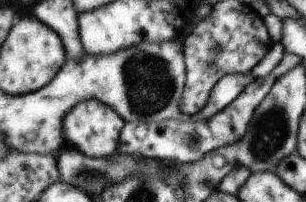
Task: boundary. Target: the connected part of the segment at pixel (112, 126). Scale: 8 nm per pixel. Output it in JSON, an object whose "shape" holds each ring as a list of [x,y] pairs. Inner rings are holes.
{"shape":[[[78,101],[78,104],[66,113],[61,125],[61,134],[65,135],[69,148],[75,148],[85,157],[104,158],[113,155],[118,150],[121,129],[124,125],[124,119],[104,102]]]}

